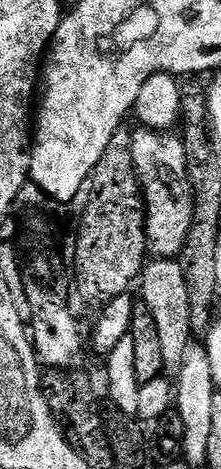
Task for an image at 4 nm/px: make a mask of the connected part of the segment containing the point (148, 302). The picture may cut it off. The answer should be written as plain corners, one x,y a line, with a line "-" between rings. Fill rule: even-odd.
153,259
141,270
139,289
140,300
151,311
155,327
159,330
159,340
163,350
163,363
166,370
176,371
183,367
183,355
194,340
191,327
191,299
187,295
187,282
183,280
183,267
177,259

